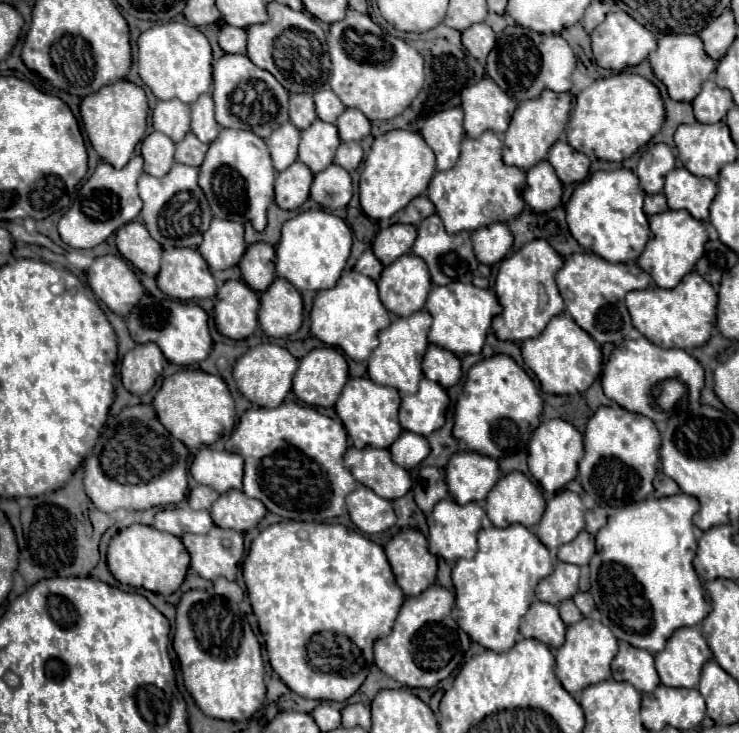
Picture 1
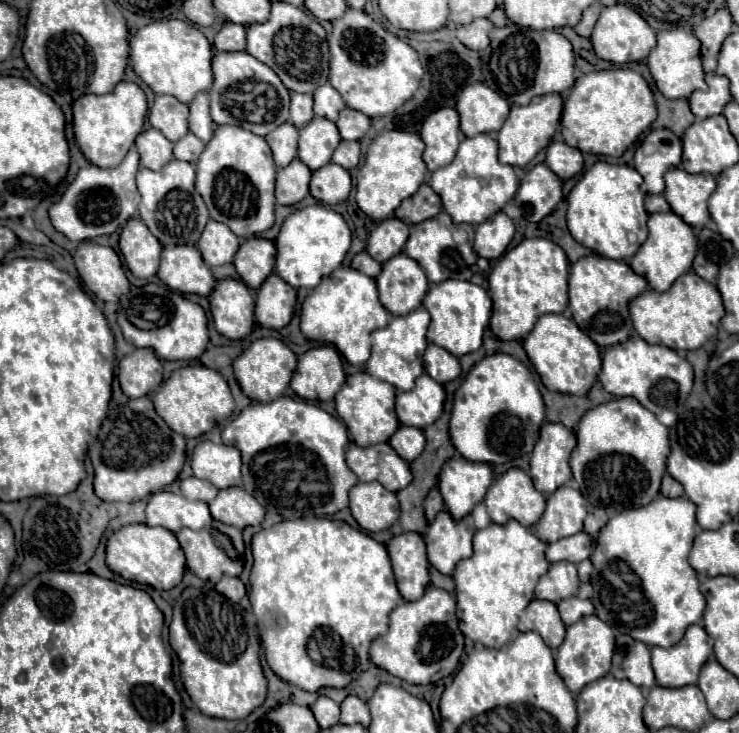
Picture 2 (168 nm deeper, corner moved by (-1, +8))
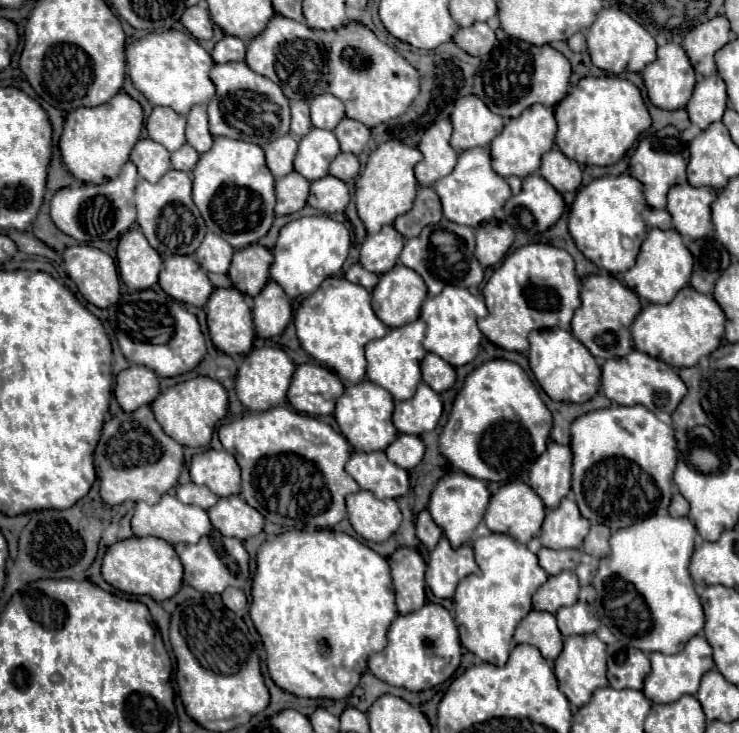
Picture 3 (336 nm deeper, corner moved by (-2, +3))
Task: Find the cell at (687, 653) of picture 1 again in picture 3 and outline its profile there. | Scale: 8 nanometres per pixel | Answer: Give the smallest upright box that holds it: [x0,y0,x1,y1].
[644,635,714,703]

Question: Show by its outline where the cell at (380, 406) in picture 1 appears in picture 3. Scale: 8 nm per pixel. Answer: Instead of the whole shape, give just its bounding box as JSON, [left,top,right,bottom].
[334,381,398,453]

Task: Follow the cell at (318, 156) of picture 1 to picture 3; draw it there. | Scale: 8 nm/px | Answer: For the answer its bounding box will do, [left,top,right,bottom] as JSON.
[294,127,340,181]

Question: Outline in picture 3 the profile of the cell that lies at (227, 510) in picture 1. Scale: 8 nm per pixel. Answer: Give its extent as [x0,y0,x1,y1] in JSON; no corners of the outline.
[208,495,264,541]

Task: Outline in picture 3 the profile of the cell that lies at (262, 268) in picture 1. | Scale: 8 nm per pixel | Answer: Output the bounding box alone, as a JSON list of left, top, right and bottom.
[228,245,274,297]

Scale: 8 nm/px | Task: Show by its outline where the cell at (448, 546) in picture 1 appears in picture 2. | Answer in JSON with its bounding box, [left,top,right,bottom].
[425,510,475,576]

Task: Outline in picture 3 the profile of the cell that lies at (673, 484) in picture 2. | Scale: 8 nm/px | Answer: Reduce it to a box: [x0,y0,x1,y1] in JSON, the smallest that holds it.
[668,493,690,517]

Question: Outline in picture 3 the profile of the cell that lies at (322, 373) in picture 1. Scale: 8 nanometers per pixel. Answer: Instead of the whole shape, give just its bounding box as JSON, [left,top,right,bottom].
[288,361,344,415]

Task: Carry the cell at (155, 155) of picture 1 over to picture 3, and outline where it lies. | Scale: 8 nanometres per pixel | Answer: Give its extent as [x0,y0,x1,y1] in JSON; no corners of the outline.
[130,139,170,183]

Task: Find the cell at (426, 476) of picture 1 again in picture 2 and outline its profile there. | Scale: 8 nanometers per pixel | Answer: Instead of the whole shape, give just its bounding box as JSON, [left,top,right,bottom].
[425,488,443,522]

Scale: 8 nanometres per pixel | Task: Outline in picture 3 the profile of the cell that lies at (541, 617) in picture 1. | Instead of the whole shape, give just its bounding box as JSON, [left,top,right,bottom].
[514,609,562,661]

